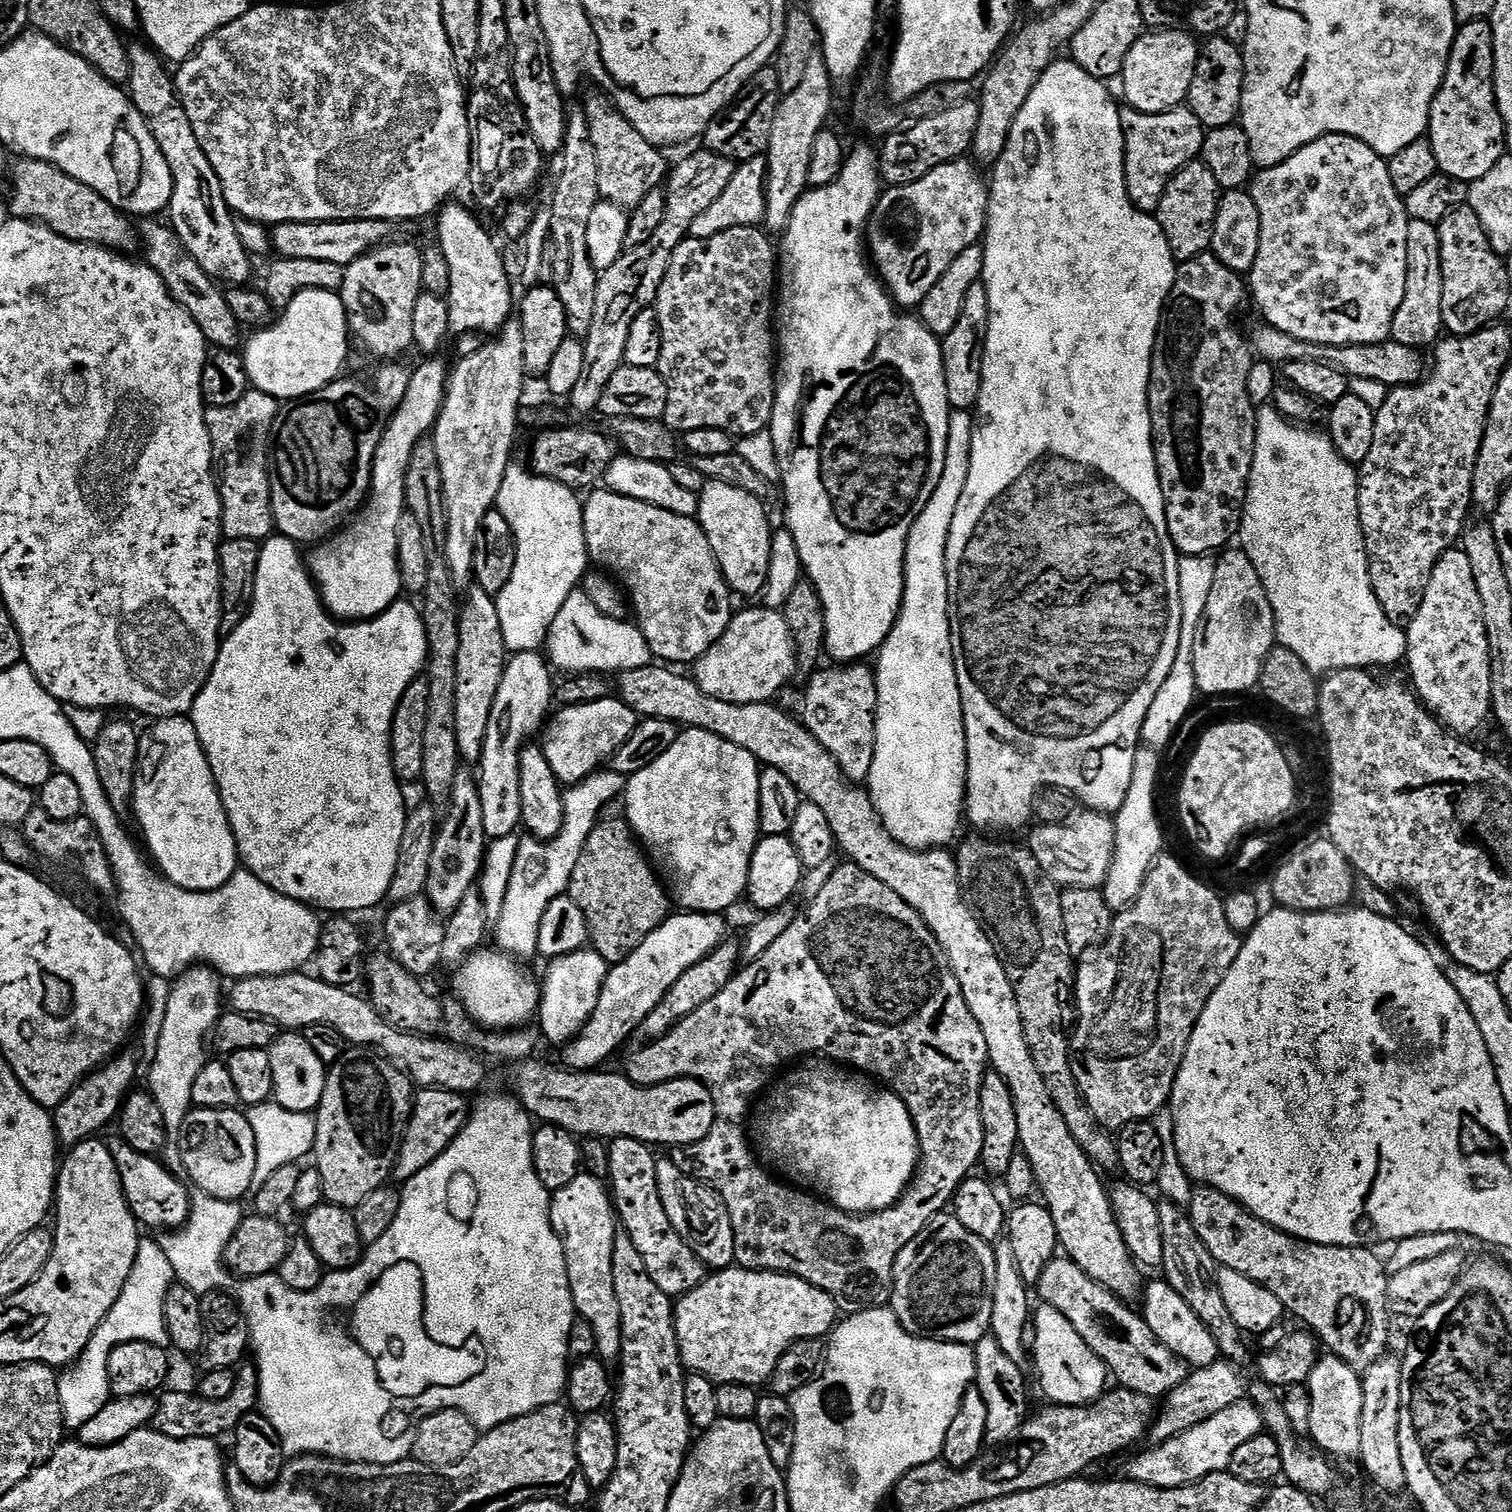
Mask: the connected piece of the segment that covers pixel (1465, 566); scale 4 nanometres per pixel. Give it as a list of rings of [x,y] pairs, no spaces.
[[[1454,546],[1438,558],[1434,574],[1430,574],[1430,586],[1426,586],[1426,598],[1422,598],[1418,614],[1407,621],[1406,631],[1406,665],[1417,697],[1449,732],[1472,738],[1492,716],[1490,650],[1482,618],[1482,598],[1478,598],[1470,558],[1459,547]]]

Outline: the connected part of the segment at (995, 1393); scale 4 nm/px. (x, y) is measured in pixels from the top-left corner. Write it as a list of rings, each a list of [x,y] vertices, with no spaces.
[[[991,1334],[983,1336],[974,1345],[976,1354],[976,1378],[974,1387],[982,1394],[982,1402],[986,1402],[986,1434],[985,1445],[1003,1446],[1020,1431],[1024,1421],[1030,1415],[1028,1409],[1028,1384],[1024,1381],[1024,1368],[1009,1358],[1002,1346]]]

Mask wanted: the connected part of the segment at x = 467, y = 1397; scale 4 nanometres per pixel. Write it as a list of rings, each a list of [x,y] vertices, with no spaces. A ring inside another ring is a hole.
[[[511,1095],[508,1096],[488,1096],[485,1100],[478,1101],[477,1104],[475,1101],[474,1107],[471,1109],[468,1117],[468,1125],[458,1134],[458,1138],[454,1138],[454,1142],[450,1142],[450,1146],[445,1152],[443,1152],[433,1164],[426,1166],[426,1170],[414,1174],[414,1178],[403,1181],[402,1191],[400,1192],[400,1205],[398,1206],[398,1218],[394,1218],[394,1223],[390,1226],[390,1230],[386,1230],[386,1234],[382,1234],[382,1238],[378,1238],[378,1242],[367,1245],[364,1255],[361,1256],[355,1266],[352,1268],[329,1271],[327,1275],[325,1275],[323,1282],[321,1282],[317,1288],[309,1292],[295,1292],[294,1290],[290,1290],[290,1286],[286,1286],[286,1282],[282,1282],[279,1275],[276,1274],[249,1276],[241,1279],[239,1283],[237,1283],[240,1285],[234,1289],[234,1295],[240,1305],[240,1309],[244,1312],[244,1317],[248,1320],[250,1348],[253,1353],[256,1351],[254,1360],[258,1365],[258,1371],[260,1373],[260,1399],[258,1401],[258,1408],[262,1415],[268,1419],[270,1426],[274,1426],[274,1430],[278,1430],[278,1438],[282,1442],[285,1453],[287,1453],[289,1457],[295,1458],[305,1454],[315,1454],[317,1456],[330,1456],[334,1460],[353,1460],[359,1464],[397,1464],[400,1460],[409,1459],[412,1450],[412,1431],[415,1429],[416,1425],[420,1424],[427,1416],[434,1414],[438,1410],[442,1410],[443,1408],[458,1410],[472,1419],[477,1430],[487,1430],[497,1428],[500,1424],[510,1422],[519,1416],[530,1414],[542,1406],[550,1406],[551,1404],[557,1403],[557,1401],[565,1395],[570,1371],[568,1335],[570,1334],[570,1326],[578,1317],[576,1307],[572,1301],[570,1278],[566,1274],[564,1247],[560,1241],[560,1235],[552,1229],[550,1193],[547,1188],[542,1186],[542,1182],[534,1170],[534,1162],[532,1161],[534,1120],[533,1117],[528,1115],[525,1108],[520,1107],[519,1100],[513,1098]]]

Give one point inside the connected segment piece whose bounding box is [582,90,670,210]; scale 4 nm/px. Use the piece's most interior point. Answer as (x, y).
(629, 167)

